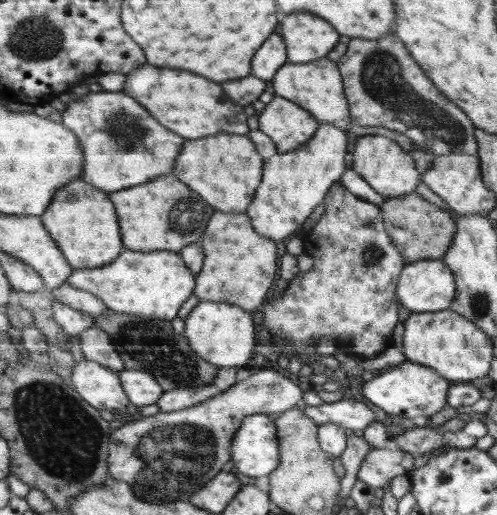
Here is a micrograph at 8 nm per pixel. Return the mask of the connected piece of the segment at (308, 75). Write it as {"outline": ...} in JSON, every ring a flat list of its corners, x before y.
{"outline":[[322,57,300,64,286,62,271,81,276,95,305,107,320,124,332,123,342,130,350,129,349,102,345,96,344,80,340,68,329,58]]}

